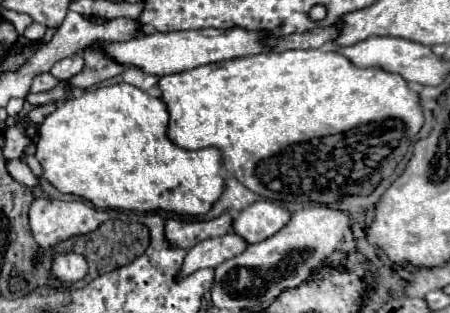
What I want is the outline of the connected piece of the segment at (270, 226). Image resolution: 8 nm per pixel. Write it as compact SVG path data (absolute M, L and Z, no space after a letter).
M259 200L233 218L233 232L239 234L247 244L261 242L277 234L289 220L289 212L269 200Z

